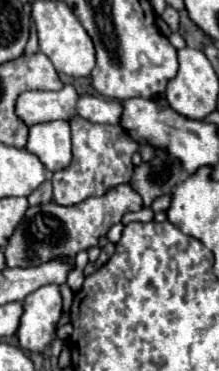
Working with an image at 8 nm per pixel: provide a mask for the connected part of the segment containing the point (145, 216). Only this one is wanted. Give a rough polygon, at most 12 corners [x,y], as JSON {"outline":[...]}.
{"outline":[[149,208],[129,212],[123,216],[123,224],[151,222],[153,212]]}

